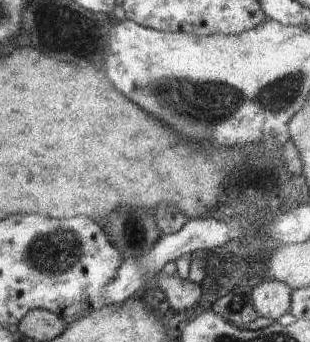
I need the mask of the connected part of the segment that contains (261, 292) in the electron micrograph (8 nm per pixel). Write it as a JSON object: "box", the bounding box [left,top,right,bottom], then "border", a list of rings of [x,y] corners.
{"box":[252,280,291,320],"border":[[[261,280],[253,287],[252,300],[259,316],[279,320],[291,308],[291,289],[279,280]]]}

